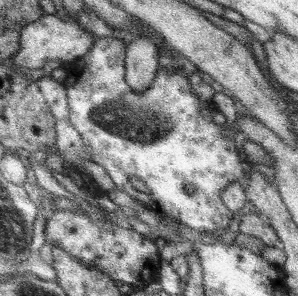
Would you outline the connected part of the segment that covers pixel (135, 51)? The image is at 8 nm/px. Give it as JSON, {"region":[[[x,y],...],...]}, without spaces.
{"region":[[[136,35],[125,48],[125,81],[134,92],[146,92],[160,68],[160,48],[152,38]]]}

